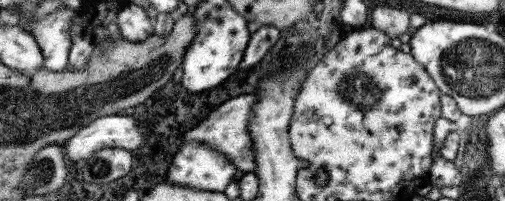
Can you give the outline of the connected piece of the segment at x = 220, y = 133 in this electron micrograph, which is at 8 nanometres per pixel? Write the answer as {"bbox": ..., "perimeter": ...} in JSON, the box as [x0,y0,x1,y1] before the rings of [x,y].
{"bbox":[181,94,257,172],"perimeter":[[[241,94],[237,97],[233,96],[220,103],[215,109],[212,109],[205,115],[205,119],[198,121],[197,125],[189,131],[183,133],[183,141],[181,143],[199,141],[201,144],[207,144],[213,150],[225,154],[237,169],[242,172],[255,171],[255,156],[253,156],[253,142],[249,136],[249,117],[251,117],[251,107],[255,105],[257,96],[253,94]]]}

